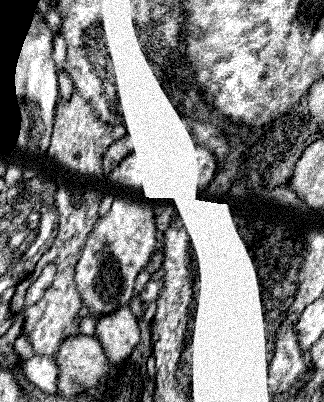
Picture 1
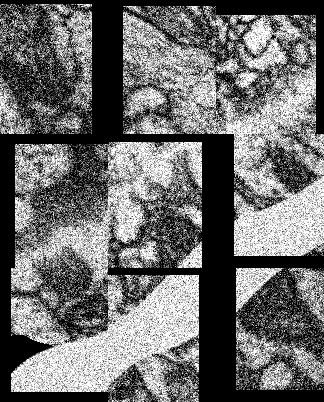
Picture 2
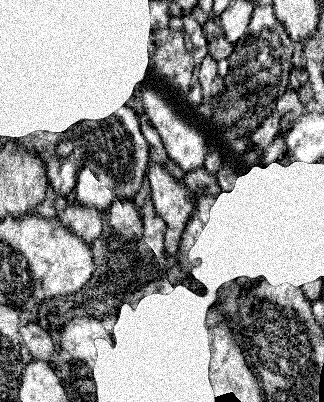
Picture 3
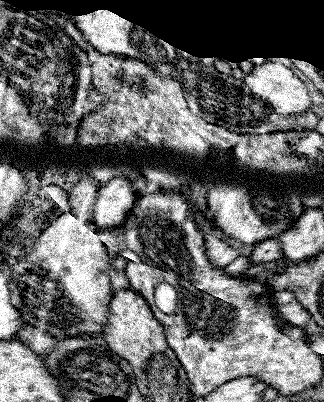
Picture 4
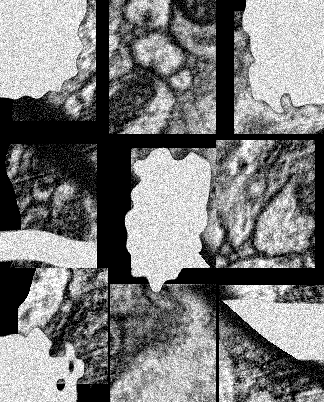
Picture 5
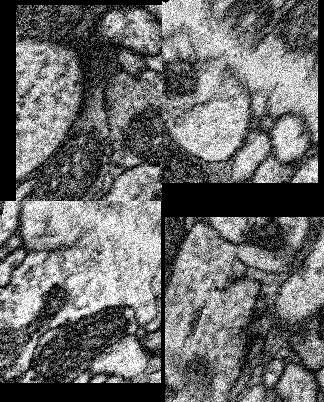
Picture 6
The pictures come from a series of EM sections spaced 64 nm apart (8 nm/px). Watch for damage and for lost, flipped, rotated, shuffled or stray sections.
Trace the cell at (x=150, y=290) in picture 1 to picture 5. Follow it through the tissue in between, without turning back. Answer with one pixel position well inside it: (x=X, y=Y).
(x=182, y=83)

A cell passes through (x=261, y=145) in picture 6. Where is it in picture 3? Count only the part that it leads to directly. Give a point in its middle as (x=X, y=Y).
(x=87, y=223)

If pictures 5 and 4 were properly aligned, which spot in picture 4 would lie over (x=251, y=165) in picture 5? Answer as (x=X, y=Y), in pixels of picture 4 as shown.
(x=176, y=337)

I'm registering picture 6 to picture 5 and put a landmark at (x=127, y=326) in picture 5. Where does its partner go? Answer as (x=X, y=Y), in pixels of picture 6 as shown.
(x=102, y=106)

